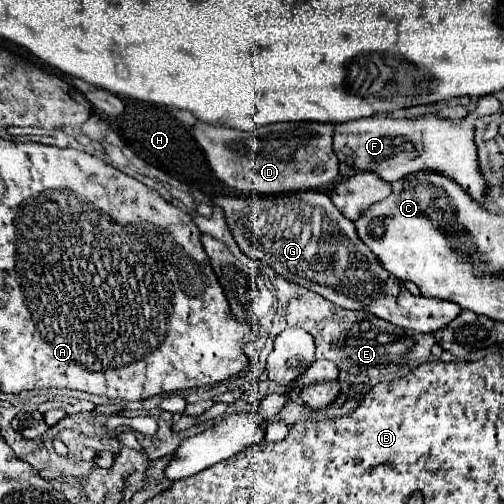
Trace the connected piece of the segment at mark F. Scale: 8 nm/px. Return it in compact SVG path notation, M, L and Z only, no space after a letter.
M474 113L462 123L454 123L438 117L420 119L392 119L384 115L354 119L334 125L334 151L354 159L360 171L376 171L384 181L394 183L418 171L436 171L462 189L468 191L472 201L480 203L486 191L486 179L480 173L478 151L474 143Z

